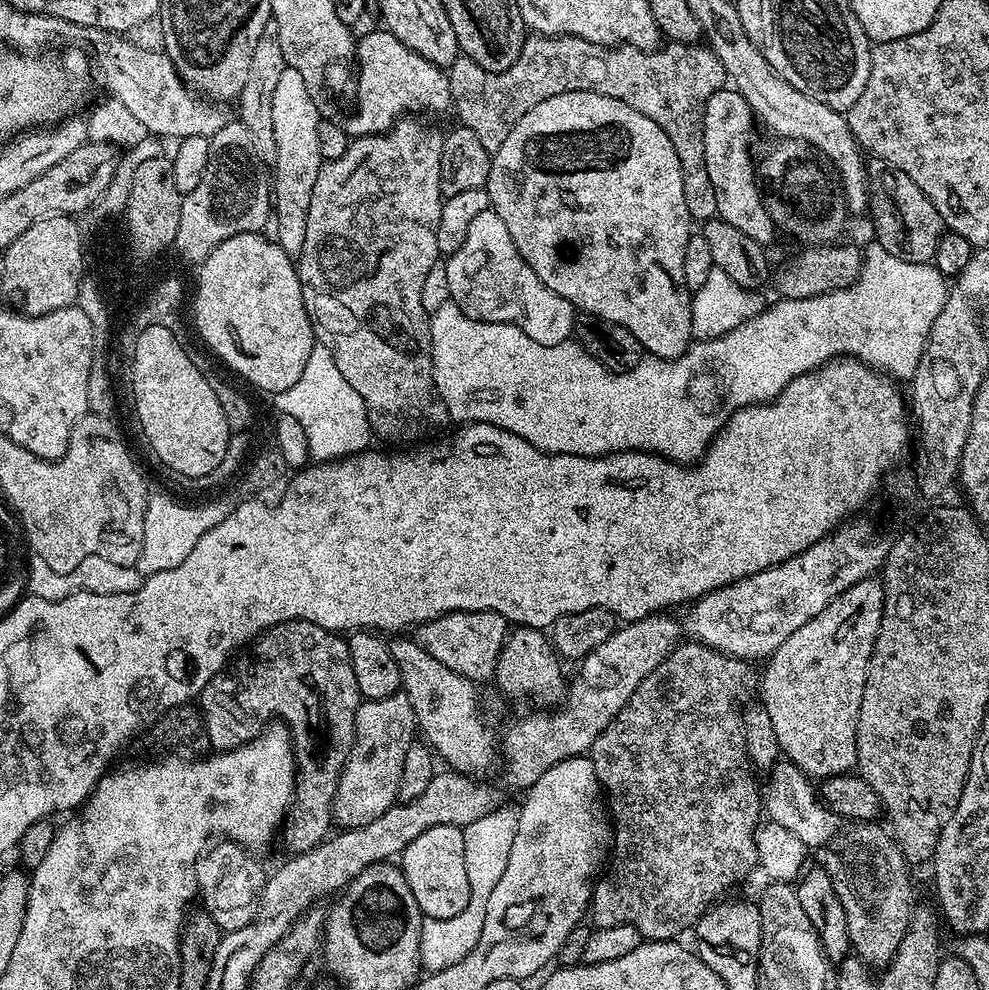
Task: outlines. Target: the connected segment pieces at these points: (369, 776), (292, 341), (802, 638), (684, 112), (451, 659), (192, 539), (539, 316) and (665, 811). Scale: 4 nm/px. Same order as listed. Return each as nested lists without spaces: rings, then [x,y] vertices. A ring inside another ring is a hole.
[[[403,691],[377,700],[361,699],[354,718],[354,740],[332,803],[332,819],[341,829],[366,826],[397,803],[402,762],[406,762],[406,750],[414,742],[416,731],[414,710]]]
[[[260,232],[234,234],[234,238],[226,238],[226,242],[206,257],[197,272],[200,273],[196,276],[196,301],[192,312],[196,315],[196,328],[201,338],[208,343],[207,351],[264,392],[275,394],[294,386],[302,370],[306,370],[306,358],[312,353],[314,337],[293,257],[287,256],[275,239],[268,237],[267,240]]]
[[[869,578],[850,586],[838,598],[826,605],[806,626],[794,630],[778,650],[767,657],[760,696],[777,735],[781,753],[795,764],[805,777],[842,776],[856,766],[856,723],[862,706],[862,690],[866,686],[866,670],[878,638],[884,613],[884,585],[879,579]]]
[[[532,34],[525,39],[518,62],[514,62],[510,70],[501,72],[482,70],[478,62],[461,54],[447,69],[447,73],[452,95],[452,108],[460,115],[459,123],[465,128],[474,130],[476,137],[482,141],[482,146],[486,146],[486,150],[491,153],[499,150],[502,142],[506,142],[506,134],[514,130],[516,123],[527,112],[534,110],[538,102],[546,102],[546,98],[554,98],[554,94],[593,92],[594,94],[606,94],[606,98],[618,98],[618,102],[626,102],[626,106],[638,110],[638,114],[646,114],[650,122],[658,122],[658,126],[666,130],[666,138],[674,142],[674,154],[678,154],[678,162],[682,166],[682,190],[686,193],[686,210],[690,210],[693,221],[703,222],[717,219],[718,197],[714,194],[714,185],[710,182],[710,174],[706,170],[704,111],[706,102],[710,102],[710,94],[725,87],[726,77],[722,70],[722,62],[718,62],[711,48],[703,43],[668,42],[651,49],[635,48],[629,44],[615,46],[595,44],[586,42],[577,36]]]
[[[446,612],[444,615],[426,621],[415,629],[416,643],[433,658],[438,658],[442,666],[450,666],[454,674],[462,674],[467,680],[491,681],[496,675],[498,654],[506,642],[510,625],[497,612]]]
[[[153,491],[148,497],[146,518],[144,519],[144,537],[142,538],[142,554],[135,564],[144,577],[153,576],[162,570],[170,570],[178,566],[198,546],[198,538],[206,534],[226,514],[226,508],[220,504],[204,504],[201,508],[187,508],[176,500],[171,500],[164,492]]]
[[[490,210],[474,218],[466,242],[458,246],[453,256],[447,257],[446,278],[450,281],[451,303],[457,304],[470,318],[516,324],[542,346],[561,344],[573,335],[577,309],[566,298],[554,294],[530,270],[522,254],[518,254],[502,218]]]
[[[699,642],[677,643],[672,653],[660,663],[641,682],[638,690],[629,698],[628,704],[622,706],[622,710],[612,719],[610,726],[598,734],[596,744],[600,748],[598,755],[598,771],[596,777],[601,789],[624,788],[624,796],[618,793],[607,793],[606,804],[610,809],[610,820],[614,825],[614,843],[610,848],[610,861],[612,865],[608,868],[608,873],[604,877],[595,881],[592,889],[590,901],[590,920],[598,928],[606,926],[622,926],[629,924],[640,931],[641,937],[645,941],[649,940],[676,940],[684,931],[691,929],[696,921],[704,915],[706,909],[728,888],[731,884],[736,884],[748,871],[757,867],[756,858],[756,830],[762,820],[762,800],[756,796],[756,780],[747,772],[750,764],[746,759],[744,747],[744,722],[742,719],[742,708],[736,705],[736,696],[732,692],[740,692],[748,684],[752,672],[749,661],[738,660],[733,657],[713,652],[705,644]],[[664,844],[677,844],[680,847],[680,856],[676,852],[668,852],[664,856]]]

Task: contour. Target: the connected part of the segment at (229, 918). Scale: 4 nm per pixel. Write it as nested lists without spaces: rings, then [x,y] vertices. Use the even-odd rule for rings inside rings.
[[[216,842],[196,862],[196,891],[203,911],[220,927],[221,933],[250,926],[260,909],[266,871],[249,849],[231,842]]]

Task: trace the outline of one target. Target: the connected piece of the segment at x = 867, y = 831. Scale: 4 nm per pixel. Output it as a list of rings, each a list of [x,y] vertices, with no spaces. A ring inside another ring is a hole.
[[[876,822],[853,823],[848,826],[852,828],[837,832],[822,852],[822,867],[834,882],[834,894],[838,894],[842,910],[846,910],[851,951],[873,970],[887,968],[894,958],[914,907],[912,880],[907,876],[909,865],[891,831],[880,826]]]

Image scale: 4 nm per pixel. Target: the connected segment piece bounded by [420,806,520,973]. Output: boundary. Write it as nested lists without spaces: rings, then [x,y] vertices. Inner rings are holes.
[[[498,806],[490,814],[470,822],[464,830],[464,853],[466,854],[466,878],[470,878],[470,902],[462,914],[445,920],[425,919],[420,926],[420,962],[429,973],[441,972],[466,958],[482,934],[482,922],[486,918],[486,902],[498,878],[506,871],[506,862],[510,862],[510,850],[514,846],[514,834],[518,834],[519,811],[515,807]]]

